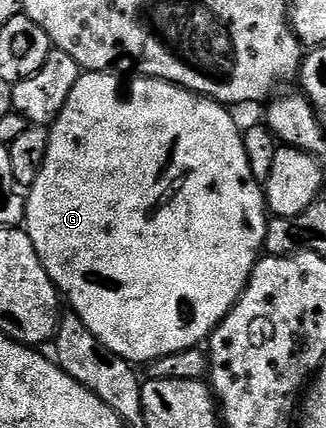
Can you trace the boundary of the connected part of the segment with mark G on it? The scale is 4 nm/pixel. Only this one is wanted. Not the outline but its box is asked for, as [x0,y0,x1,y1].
[24,72,268,364]

